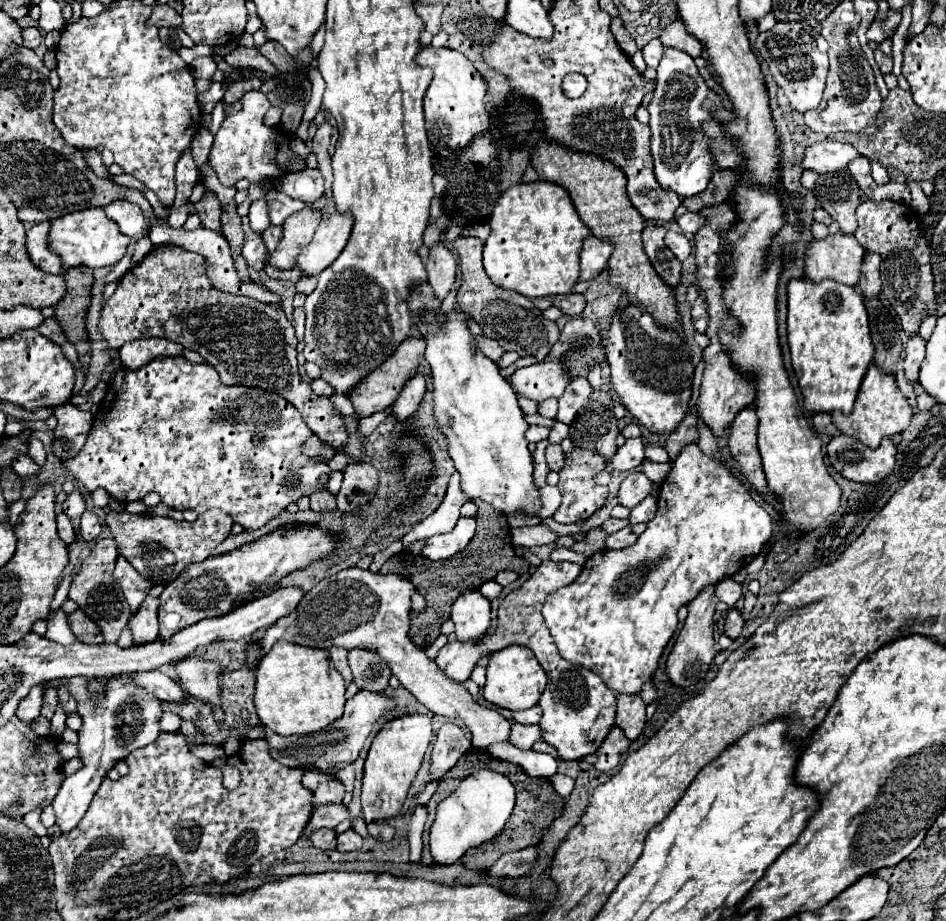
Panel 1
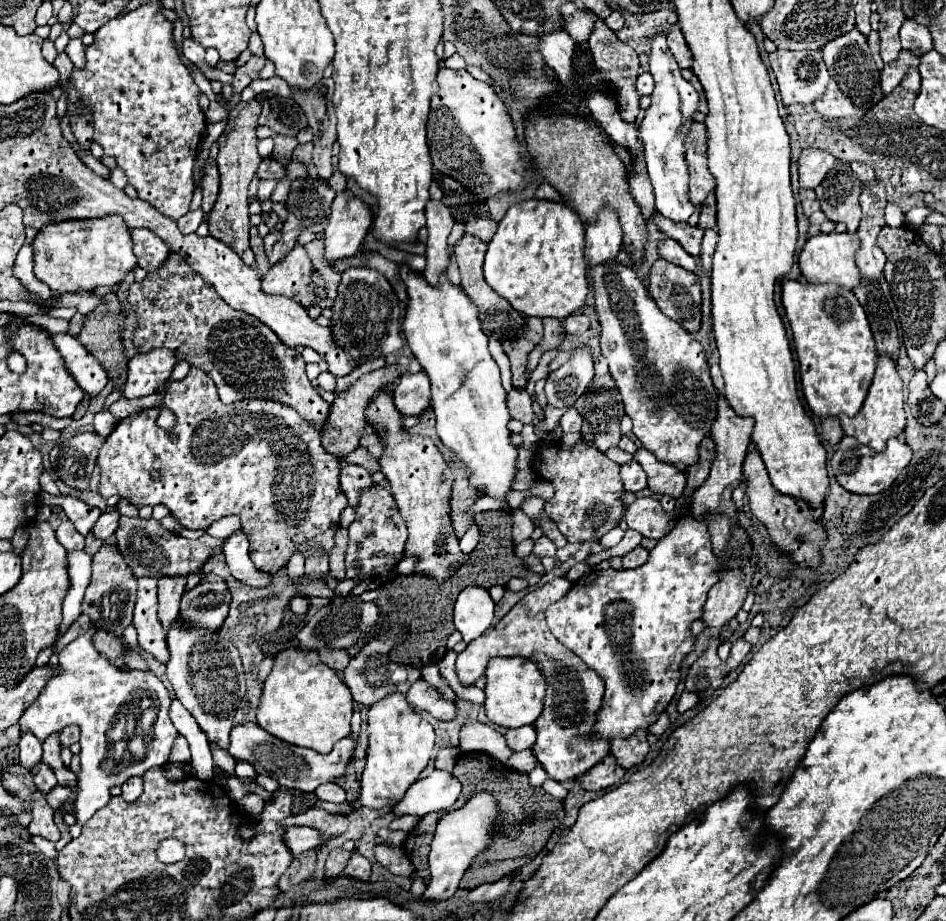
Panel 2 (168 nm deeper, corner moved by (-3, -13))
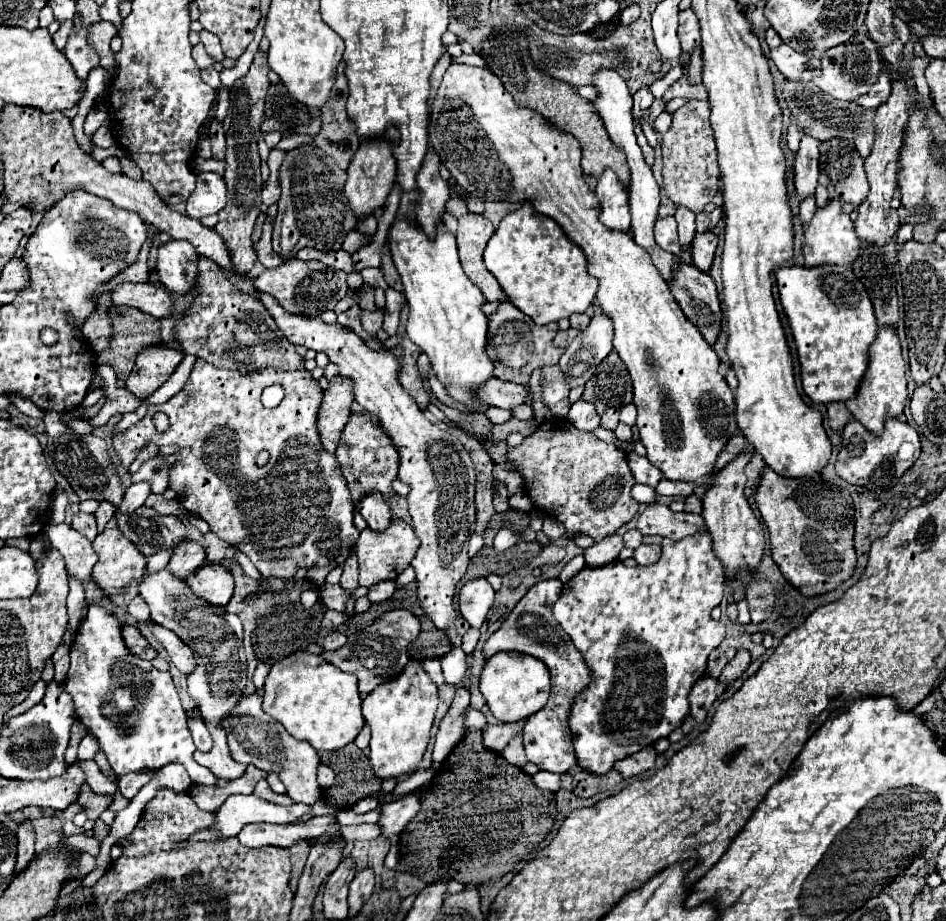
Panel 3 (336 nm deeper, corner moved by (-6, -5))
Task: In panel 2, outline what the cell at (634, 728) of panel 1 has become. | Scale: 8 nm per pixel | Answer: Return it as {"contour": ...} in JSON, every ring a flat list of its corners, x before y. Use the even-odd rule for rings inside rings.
{"contour":[[639,730,639,734,635,738,627,738,627,742,615,740,609,746,609,754,615,758,617,766,621,766,625,770,639,766,645,760,647,752,649,752,649,744,647,744,645,730]]}

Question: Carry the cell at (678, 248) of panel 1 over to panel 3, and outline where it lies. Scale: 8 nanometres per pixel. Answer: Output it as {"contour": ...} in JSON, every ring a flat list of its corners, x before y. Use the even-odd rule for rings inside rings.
{"contour":[[672,216,656,220,654,238,662,250,674,254,676,258,678,254,682,254,682,244,678,242,678,232,676,232,676,220]]}

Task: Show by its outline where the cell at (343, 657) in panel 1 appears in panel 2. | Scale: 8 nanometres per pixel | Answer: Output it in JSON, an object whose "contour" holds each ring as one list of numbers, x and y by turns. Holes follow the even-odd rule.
{"contour":[[325,648,325,650,321,650,319,654,321,654,321,660,323,660,329,668,333,668,337,674,343,672,345,666,347,666,347,662,349,662,347,650,331,650,331,648]]}

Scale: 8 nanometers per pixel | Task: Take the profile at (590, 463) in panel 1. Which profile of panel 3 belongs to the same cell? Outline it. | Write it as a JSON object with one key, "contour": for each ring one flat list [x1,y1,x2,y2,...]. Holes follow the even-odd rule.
{"contour":[[550,418,542,422,540,428,534,434,526,436,526,440,518,448,508,450,508,458,522,474,526,494,530,496,532,504,560,520,566,526,568,534,586,534,594,542,598,542,604,536,614,534,638,512,638,502,630,494,630,488,636,480,626,464,626,454,612,444,604,444,592,432,576,430,566,418]]}

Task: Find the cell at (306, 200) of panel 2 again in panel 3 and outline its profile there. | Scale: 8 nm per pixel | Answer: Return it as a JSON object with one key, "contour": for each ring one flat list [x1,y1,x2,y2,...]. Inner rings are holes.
{"contour":[[304,144,298,146,294,150,290,150,280,166,280,188,282,188,282,196,278,200,278,214,276,214,276,222,274,222,274,234,272,234,272,244,274,250,282,256,282,258,292,258,300,248,316,248,322,252,330,252,330,250,338,250,342,246,344,236,356,228,356,218,348,206,348,200,342,192,346,182,346,172,340,170,336,166,336,162,332,158,328,158,326,154,322,154,322,150,318,150,314,144]]}

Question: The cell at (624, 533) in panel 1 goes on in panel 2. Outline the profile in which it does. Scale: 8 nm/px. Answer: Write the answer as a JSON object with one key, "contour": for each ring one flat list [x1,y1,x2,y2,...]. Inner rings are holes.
{"contour":[[637,546,633,552,623,556,623,568,639,568,639,566,643,566,643,562,647,562,647,558,649,558,649,552,645,548]]}

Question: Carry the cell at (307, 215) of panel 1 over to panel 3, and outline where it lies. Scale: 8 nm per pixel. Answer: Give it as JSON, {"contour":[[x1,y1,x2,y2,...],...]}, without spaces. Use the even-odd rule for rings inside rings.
{"contour":[[290,258,274,270,264,270,254,280,254,286,262,292,272,294,284,306,284,310,304,316,318,316,324,310,334,310,338,300,342,300,348,292,346,272,336,268,332,270,318,260,298,260,298,258]]}

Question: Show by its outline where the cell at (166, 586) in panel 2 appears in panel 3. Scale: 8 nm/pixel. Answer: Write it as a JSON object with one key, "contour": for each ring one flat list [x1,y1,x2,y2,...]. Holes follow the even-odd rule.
{"contour":[[184,542,180,544,170,562,168,562,168,570,172,574,178,574,178,578,188,578,190,574,194,574,194,570,198,570,206,560,206,552,200,544,194,542]]}

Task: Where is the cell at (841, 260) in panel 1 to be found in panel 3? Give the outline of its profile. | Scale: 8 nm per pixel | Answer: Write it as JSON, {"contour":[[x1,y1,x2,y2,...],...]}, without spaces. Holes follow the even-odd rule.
{"contour":[[830,200,826,208,818,208,814,218,804,224,804,262,808,268,814,266,852,266,860,252,860,242,854,232,854,222,840,210,838,200]]}

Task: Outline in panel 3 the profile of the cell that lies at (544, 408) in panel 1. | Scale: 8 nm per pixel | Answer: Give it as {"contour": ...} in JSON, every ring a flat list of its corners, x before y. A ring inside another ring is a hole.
{"contour":[[490,378,478,390,478,398,482,402,488,402,490,406,504,408,504,410,514,410,516,406,524,404,526,396,528,396,526,384,514,384,514,382,506,382,498,378]]}

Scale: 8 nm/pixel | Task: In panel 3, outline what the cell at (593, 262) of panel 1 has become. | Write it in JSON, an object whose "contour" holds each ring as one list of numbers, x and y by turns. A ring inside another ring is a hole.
{"contour":[[606,170,598,178,598,186,594,190,600,202,600,222,604,222,610,230,628,232,630,230,630,206,628,192,618,182,612,170]]}

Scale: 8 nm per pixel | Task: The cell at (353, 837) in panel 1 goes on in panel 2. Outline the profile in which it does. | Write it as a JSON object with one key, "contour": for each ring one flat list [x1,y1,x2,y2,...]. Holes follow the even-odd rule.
{"contour":[[353,852,353,858,351,858,351,864,347,864,345,876,351,876,355,880,363,880,363,882,369,882,369,876,371,876,371,862,361,856,359,852]]}

